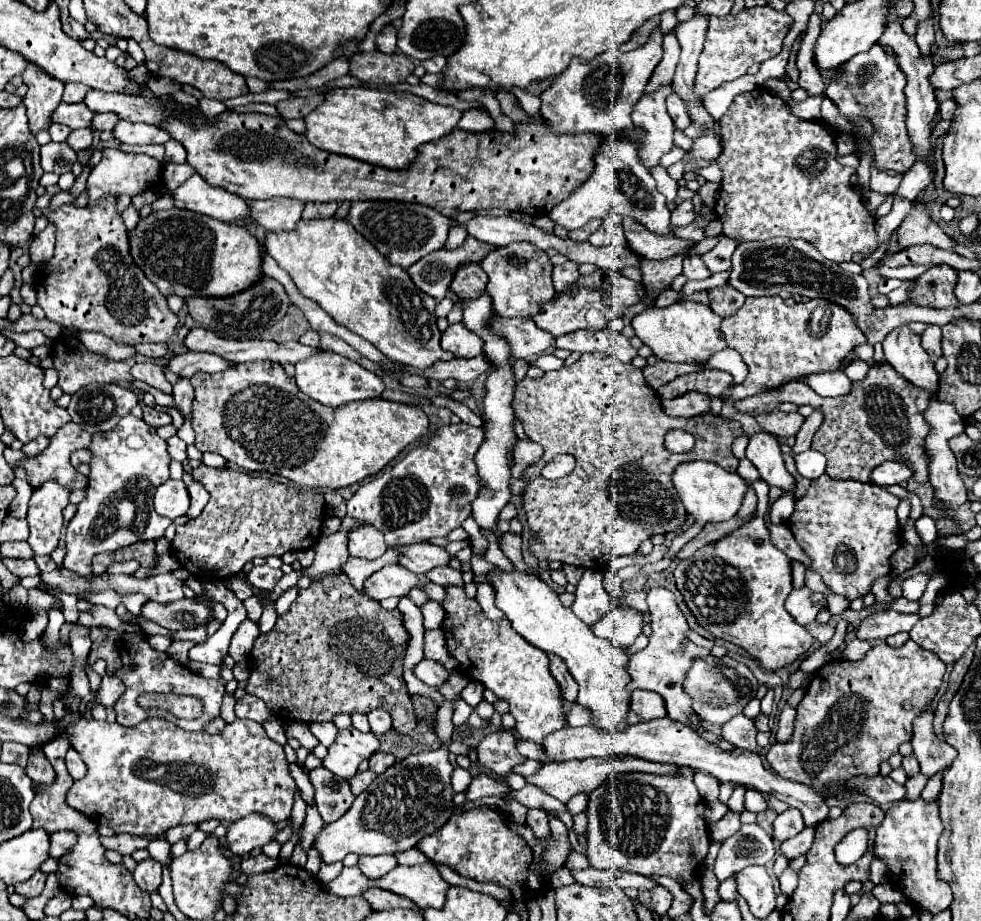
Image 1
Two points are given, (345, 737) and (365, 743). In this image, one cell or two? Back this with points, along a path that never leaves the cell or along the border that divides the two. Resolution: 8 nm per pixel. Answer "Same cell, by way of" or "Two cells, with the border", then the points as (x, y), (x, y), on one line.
Same cell, by way of (361, 748)

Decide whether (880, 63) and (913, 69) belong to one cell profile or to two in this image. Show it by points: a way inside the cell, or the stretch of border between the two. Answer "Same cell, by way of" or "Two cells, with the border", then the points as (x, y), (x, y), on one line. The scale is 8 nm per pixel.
Two cells, with the border (878, 43), (894, 54), (901, 72), (906, 76), (906, 86), (904, 89), (907, 107), (906, 125), (914, 149)

